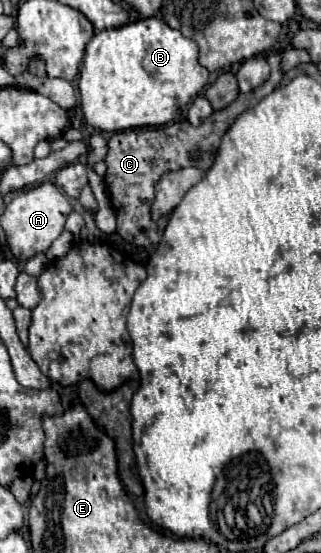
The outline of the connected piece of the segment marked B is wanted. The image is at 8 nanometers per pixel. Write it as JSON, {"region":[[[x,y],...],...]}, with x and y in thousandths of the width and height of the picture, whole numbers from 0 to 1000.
{"region":[[[442,33],[293,61],[268,80],[249,130],[249,188],[280,228],[374,239],[530,221],[648,148],[654,130],[617,116],[617,83],[498,33]]]}

